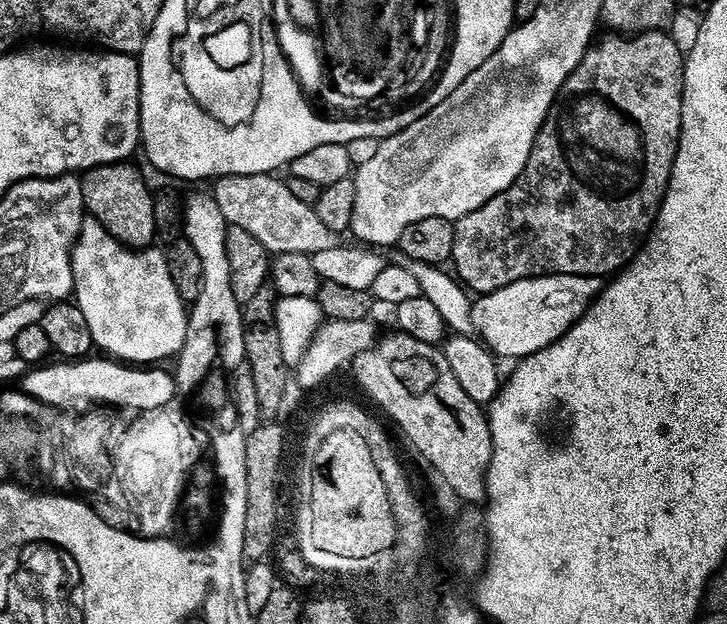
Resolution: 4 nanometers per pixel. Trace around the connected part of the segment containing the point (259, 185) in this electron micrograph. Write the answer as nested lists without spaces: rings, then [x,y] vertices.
[[[263,172],[262,174],[238,174],[221,176],[215,181],[216,189],[211,189],[211,196],[222,210],[222,218],[228,225],[237,224],[242,230],[254,234],[258,242],[270,254],[283,252],[314,253],[318,250],[330,250],[338,242],[338,234],[318,218],[315,207],[301,202],[290,194],[287,183],[279,180],[279,175]]]

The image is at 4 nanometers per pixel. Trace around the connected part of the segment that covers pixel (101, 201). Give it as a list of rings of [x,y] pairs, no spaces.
[[[121,162],[113,164],[101,164],[98,168],[89,168],[83,173],[80,185],[84,195],[84,207],[95,219],[100,221],[103,228],[116,240],[137,250],[151,245],[156,236],[154,226],[154,206],[152,205],[153,189],[148,189],[146,181],[140,177],[138,169],[132,162]]]

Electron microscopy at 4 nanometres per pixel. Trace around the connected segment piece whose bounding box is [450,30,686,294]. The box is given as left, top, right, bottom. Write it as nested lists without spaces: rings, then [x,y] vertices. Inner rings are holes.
[[[640,30],[635,34],[608,34],[612,36],[606,37],[605,40],[597,39],[584,53],[578,66],[574,66],[572,73],[564,79],[560,93],[553,100],[552,109],[548,111],[548,118],[534,138],[530,158],[526,158],[526,166],[522,170],[522,174],[518,174],[518,178],[514,178],[514,182],[509,188],[494,194],[494,198],[490,198],[485,204],[478,206],[478,210],[470,210],[470,214],[455,221],[454,250],[450,264],[465,289],[476,294],[483,294],[498,290],[510,282],[521,280],[527,276],[542,276],[550,272],[604,278],[628,263],[656,220],[656,211],[660,208],[664,192],[668,189],[668,180],[672,177],[672,167],[680,141],[686,56],[682,48],[680,52],[679,46],[667,36],[668,34],[664,30]]]

